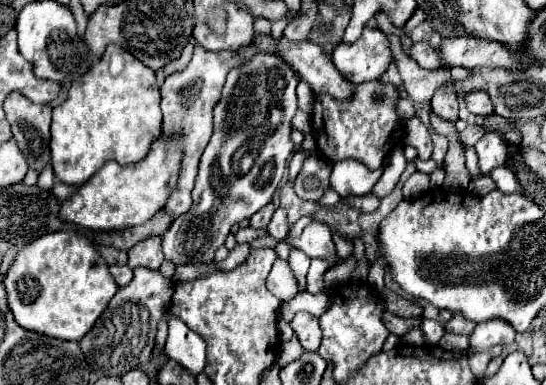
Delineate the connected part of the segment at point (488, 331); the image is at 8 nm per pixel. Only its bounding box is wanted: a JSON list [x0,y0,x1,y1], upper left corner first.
[469,319,515,351]

